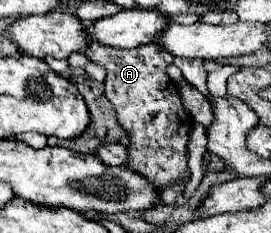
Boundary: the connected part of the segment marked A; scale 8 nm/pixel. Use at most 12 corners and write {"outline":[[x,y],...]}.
{"outline":[[157,43],[85,55],[157,189],[189,175],[193,119]]}

